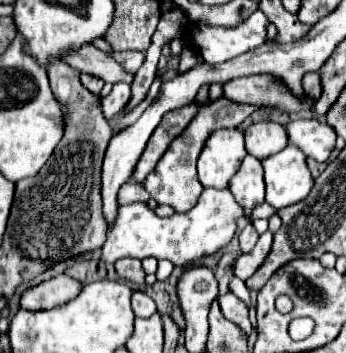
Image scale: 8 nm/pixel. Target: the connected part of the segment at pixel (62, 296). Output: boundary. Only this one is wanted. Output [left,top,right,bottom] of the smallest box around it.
[20,275,82,311]

